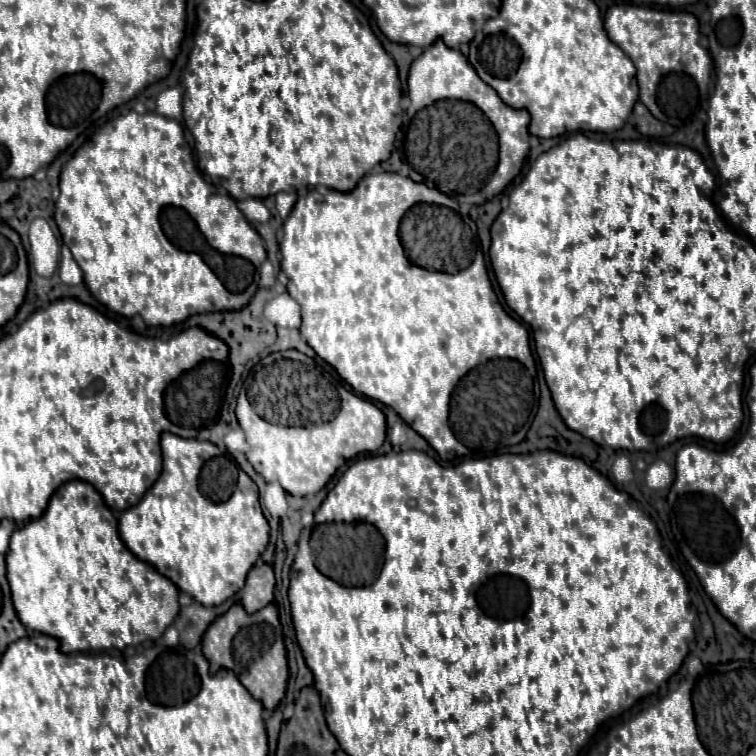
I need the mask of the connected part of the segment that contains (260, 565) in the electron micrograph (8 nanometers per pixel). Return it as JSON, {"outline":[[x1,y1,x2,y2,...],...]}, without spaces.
{"outline":[[257,561,255,567,249,571,247,583,241,591,241,603,247,609,247,613,255,613,273,601,273,591,275,591,273,567,269,563]]}

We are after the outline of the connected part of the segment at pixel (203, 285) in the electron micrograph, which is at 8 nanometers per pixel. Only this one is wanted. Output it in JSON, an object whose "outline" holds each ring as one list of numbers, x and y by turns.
{"outline":[[131,110,123,115,112,118,104,116,100,119,107,119,107,121,94,132,88,141,85,141,77,149,73,159,61,171,61,181,59,181,61,195,59,195,57,207,55,207,55,221,59,225,63,243,69,245,75,261,83,269,85,283,87,283,89,291,93,293,93,297,97,301,101,301,103,305,107,305,111,311,121,313,125,317,141,315,147,325,173,325,173,323,181,323,181,321,185,321,187,317,191,317,195,313,213,311,217,305,223,305,223,311,225,309,241,309,241,307,245,307,249,303,249,299,257,291,257,273,261,269,261,263,267,259,265,247,263,247,263,239,247,223,245,215,237,207,237,201,233,197,225,195,225,193,219,193,217,187,207,183,203,179,203,175,197,171,197,165,195,165,195,159,193,159,193,149,191,149,189,141,185,139,183,125,179,121,175,121,175,119,167,119,163,115,157,115,156,112,150,111,139,114]]}

